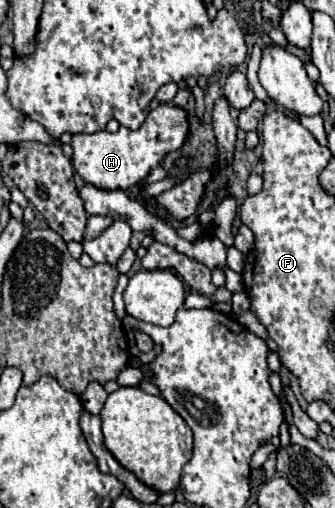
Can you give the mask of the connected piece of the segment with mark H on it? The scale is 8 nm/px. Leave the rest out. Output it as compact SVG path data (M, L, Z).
M162 103L148 113L146 121L136 131L120 127L116 133L108 133L108 131L98 131L90 135L76 133L72 139L72 147L74 147L72 165L88 185L108 191L110 189L128 191L136 187L140 181L144 181L150 169L160 165L166 153L180 149L186 139L186 133L188 133L186 111Z

